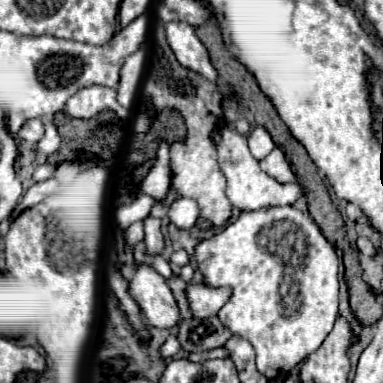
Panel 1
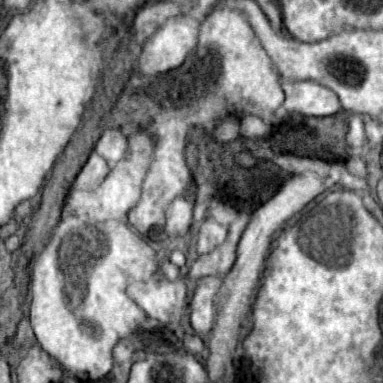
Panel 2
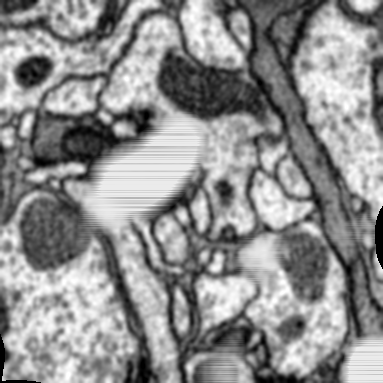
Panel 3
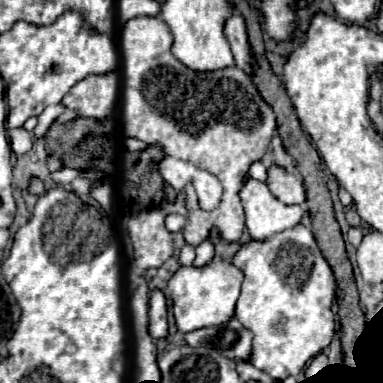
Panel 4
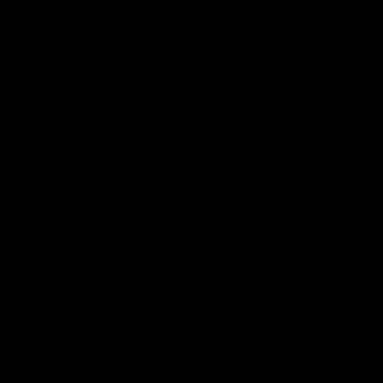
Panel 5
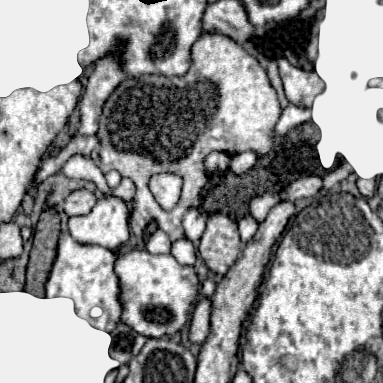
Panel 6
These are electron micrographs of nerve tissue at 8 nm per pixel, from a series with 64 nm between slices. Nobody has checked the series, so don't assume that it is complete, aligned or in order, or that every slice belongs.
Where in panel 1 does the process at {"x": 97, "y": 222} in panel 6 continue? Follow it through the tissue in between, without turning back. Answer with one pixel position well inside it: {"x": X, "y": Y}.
{"x": 251, "y": 189}

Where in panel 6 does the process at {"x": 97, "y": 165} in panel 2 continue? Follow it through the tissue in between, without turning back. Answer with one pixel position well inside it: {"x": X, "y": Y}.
{"x": 80, "y": 203}

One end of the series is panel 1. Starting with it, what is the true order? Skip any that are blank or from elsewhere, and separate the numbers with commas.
1, 2, 3, 4, 6

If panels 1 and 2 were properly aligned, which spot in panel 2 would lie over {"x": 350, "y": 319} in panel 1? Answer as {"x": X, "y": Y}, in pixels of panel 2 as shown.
{"x": 15, "y": 321}

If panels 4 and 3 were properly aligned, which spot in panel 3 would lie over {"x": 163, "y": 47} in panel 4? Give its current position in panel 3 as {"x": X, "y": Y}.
{"x": 176, "y": 47}

